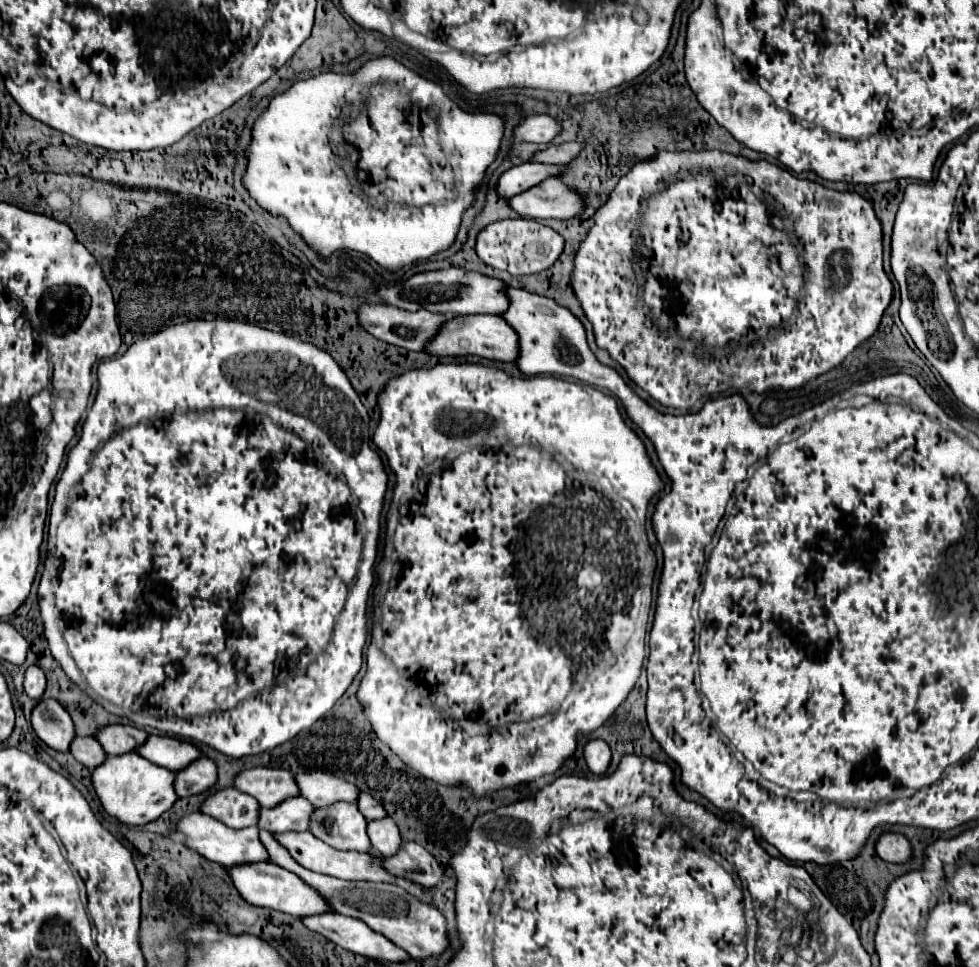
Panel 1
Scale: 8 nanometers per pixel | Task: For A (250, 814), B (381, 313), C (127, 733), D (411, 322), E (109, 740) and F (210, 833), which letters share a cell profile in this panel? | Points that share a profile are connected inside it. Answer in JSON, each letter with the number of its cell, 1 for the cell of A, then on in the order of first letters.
{"A":1,"B":2,"C":3,"D":2,"E":3,"F":4}

